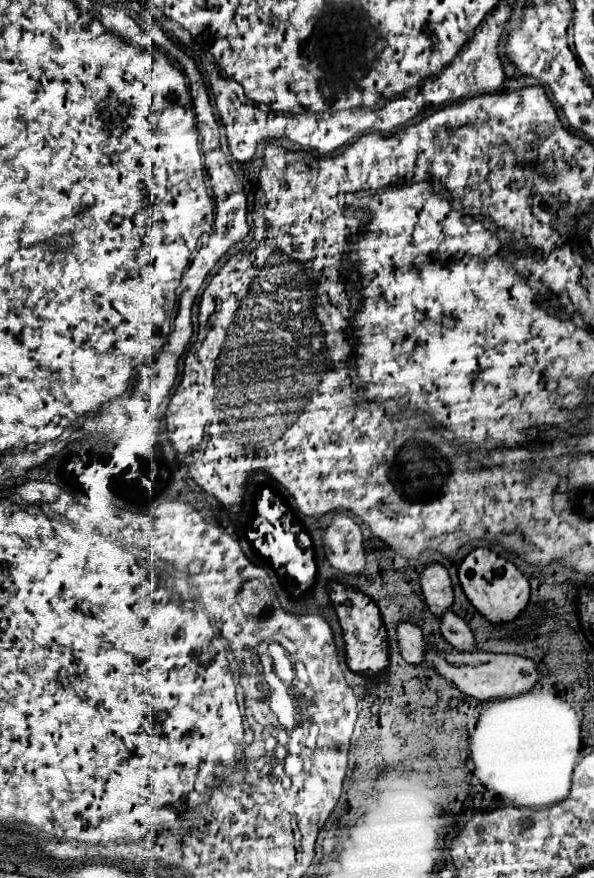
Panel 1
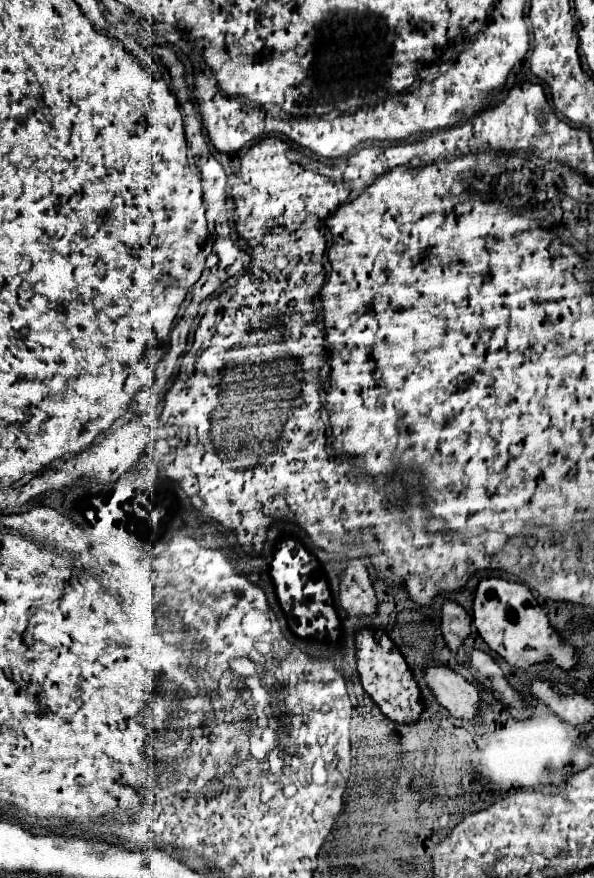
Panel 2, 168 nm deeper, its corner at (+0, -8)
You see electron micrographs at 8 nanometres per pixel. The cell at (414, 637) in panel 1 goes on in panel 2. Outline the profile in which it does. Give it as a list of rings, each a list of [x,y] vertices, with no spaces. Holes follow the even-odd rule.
[[[431,666],[425,670],[425,680],[439,704],[461,720],[471,720],[479,704],[479,690],[467,678],[455,674],[447,666]]]

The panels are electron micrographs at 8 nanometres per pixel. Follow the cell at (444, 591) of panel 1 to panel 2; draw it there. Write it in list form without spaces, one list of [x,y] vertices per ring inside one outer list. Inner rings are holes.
[[[445,602],[441,612],[443,612],[443,620],[441,620],[443,638],[449,650],[457,654],[459,646],[471,634],[471,616],[457,602]]]

